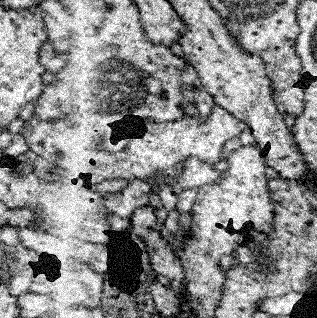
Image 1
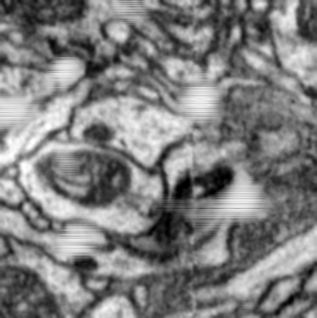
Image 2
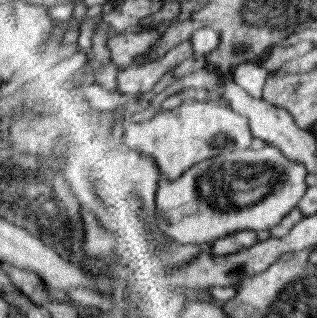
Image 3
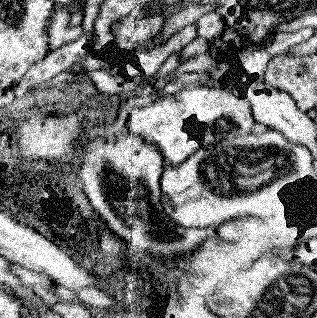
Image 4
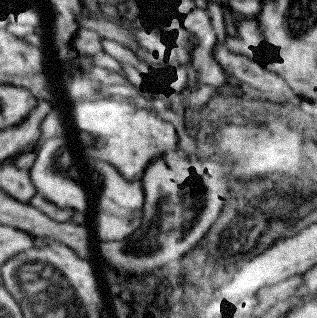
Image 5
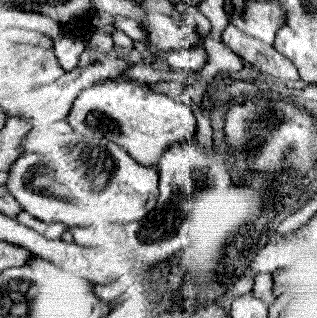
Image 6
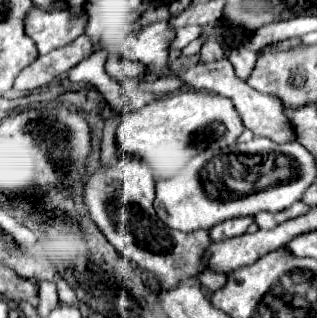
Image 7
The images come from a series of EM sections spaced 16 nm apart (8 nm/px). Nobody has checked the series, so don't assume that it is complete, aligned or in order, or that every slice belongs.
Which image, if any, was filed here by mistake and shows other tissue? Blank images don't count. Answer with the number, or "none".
1

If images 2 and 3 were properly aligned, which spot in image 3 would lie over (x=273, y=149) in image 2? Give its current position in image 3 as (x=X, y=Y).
(x=39, y=140)

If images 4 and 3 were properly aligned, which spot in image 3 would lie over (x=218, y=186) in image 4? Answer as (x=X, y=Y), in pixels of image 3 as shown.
(x=215, y=202)

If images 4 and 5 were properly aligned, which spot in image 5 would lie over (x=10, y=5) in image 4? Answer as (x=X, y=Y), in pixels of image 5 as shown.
(x=298, y=18)

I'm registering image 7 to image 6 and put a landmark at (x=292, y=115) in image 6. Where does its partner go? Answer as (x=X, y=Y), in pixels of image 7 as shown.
(x=20, y=125)

